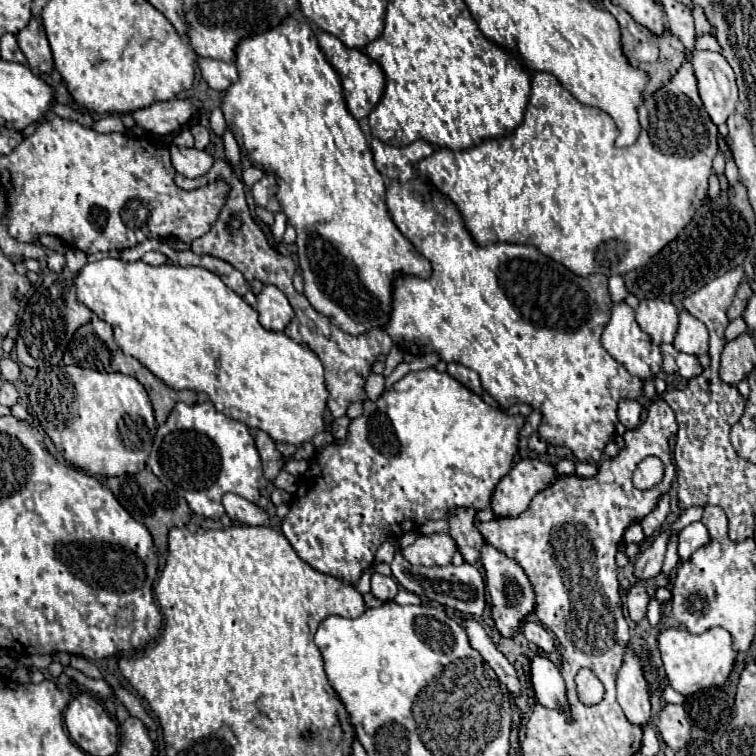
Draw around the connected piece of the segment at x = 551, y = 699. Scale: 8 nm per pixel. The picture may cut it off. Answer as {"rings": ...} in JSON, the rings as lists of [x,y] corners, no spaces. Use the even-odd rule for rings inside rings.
{"rings":[[[543,656],[531,658],[531,680],[539,704],[543,704],[545,708],[559,708],[559,710],[569,708],[563,676],[551,660]]]}

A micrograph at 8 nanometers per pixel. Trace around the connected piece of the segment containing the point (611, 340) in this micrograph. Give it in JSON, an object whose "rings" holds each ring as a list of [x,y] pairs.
{"rings":[[[625,302],[613,306],[611,320],[605,326],[601,340],[603,340],[605,350],[619,364],[623,364],[631,376],[647,380],[647,378],[653,378],[661,370],[661,352],[659,352],[659,346],[653,344],[653,340],[639,328],[639,324],[635,322],[635,310],[631,306],[627,306]]]}

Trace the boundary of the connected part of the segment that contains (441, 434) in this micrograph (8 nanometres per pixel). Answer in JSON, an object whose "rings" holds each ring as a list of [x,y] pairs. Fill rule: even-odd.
{"rings":[[[427,368],[427,370],[419,370],[419,372],[409,372],[405,374],[399,382],[393,384],[391,390],[385,390],[377,400],[365,400],[363,402],[363,414],[353,418],[349,424],[349,436],[345,440],[333,440],[331,444],[323,446],[311,460],[307,466],[307,472],[301,476],[299,484],[297,484],[297,492],[293,494],[293,502],[291,502],[291,510],[287,514],[287,518],[281,524],[281,530],[285,534],[285,538],[289,540],[289,544],[295,548],[295,552],[299,554],[301,560],[305,560],[311,568],[339,578],[347,584],[355,584],[363,572],[363,568],[367,568],[373,562],[373,556],[379,548],[379,544],[383,544],[389,538],[399,540],[405,532],[411,530],[419,530],[427,520],[441,520],[441,518],[449,518],[449,512],[453,508],[471,508],[475,512],[489,508],[495,486],[499,484],[499,480],[511,470],[513,466],[513,458],[517,454],[517,442],[519,442],[519,430],[525,424],[525,418],[521,416],[509,416],[503,410],[497,410],[493,406],[487,406],[481,396],[473,394],[471,390],[467,390],[461,382],[457,382],[455,378],[451,378],[447,372],[437,372],[435,368]]]}

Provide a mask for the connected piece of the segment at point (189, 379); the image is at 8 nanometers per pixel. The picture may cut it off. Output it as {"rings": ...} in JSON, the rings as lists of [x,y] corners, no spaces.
{"rings":[[[101,258],[87,262],[79,270],[75,288],[79,302],[111,324],[117,346],[137,358],[173,390],[193,388],[207,392],[219,412],[249,428],[267,432],[277,442],[299,446],[325,430],[323,412],[327,406],[327,388],[317,354],[293,342],[285,332],[265,330],[257,320],[257,312],[207,268],[177,264],[151,266],[143,260],[125,262],[121,258]]]}

